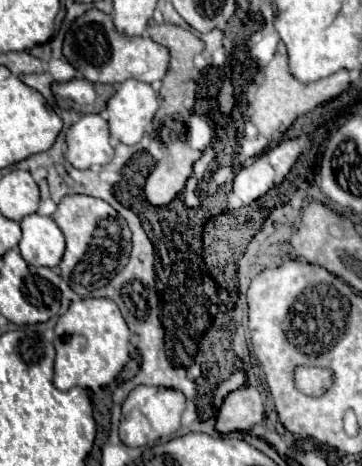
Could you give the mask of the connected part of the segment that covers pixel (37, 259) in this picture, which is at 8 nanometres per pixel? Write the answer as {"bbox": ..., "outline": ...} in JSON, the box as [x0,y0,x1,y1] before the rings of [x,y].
{"bbox":[21,215,65,267],"outline":[[[27,215],[21,221],[21,255],[29,265],[57,267],[65,253],[65,237],[51,217]]]}

